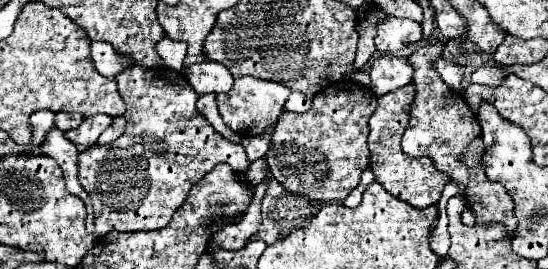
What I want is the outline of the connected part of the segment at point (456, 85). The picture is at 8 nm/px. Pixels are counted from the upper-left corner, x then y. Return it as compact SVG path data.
M439 59L437 63L435 63L435 69L439 71L439 75L441 75L441 79L451 87L451 89L455 89L455 91L459 91L461 87L463 87L463 67L461 65L457 65L457 63L449 63L449 61L445 61L445 59Z

